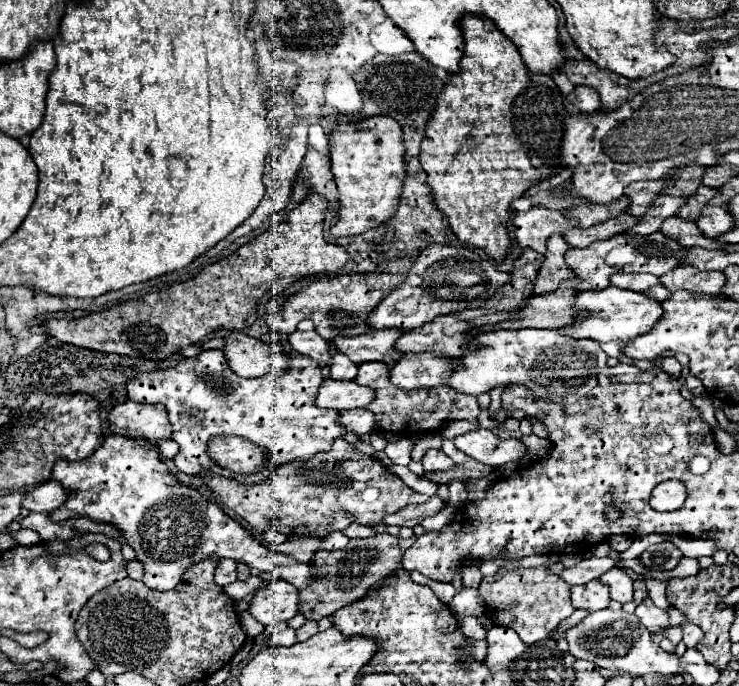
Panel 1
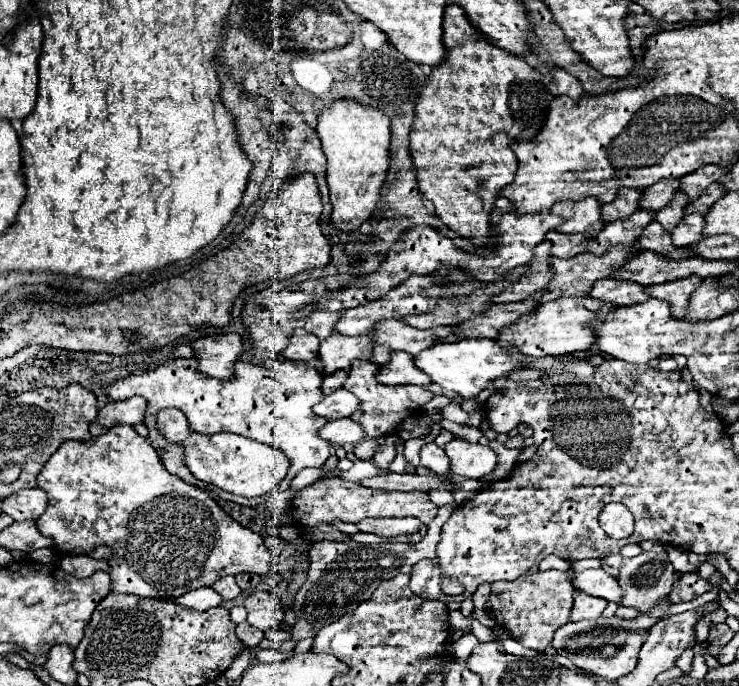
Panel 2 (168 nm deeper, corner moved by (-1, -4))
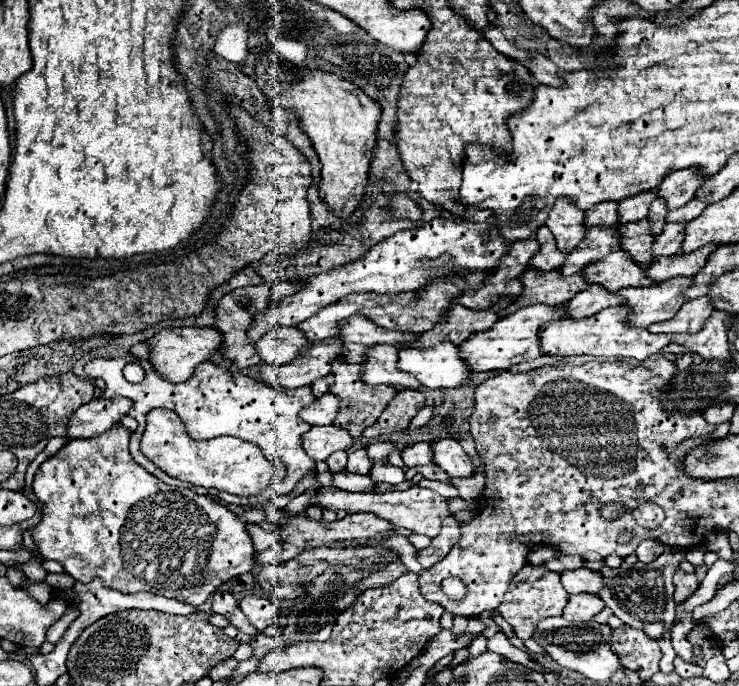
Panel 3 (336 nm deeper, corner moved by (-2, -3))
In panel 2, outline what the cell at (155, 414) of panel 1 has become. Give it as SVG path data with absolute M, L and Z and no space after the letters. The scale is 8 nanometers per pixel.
M139 395L125 401L109 401L103 409L99 409L95 421L89 425L89 433L97 437L97 435L103 435L107 429L115 427L117 423L125 423L125 425L143 423L145 407L147 407L147 401Z

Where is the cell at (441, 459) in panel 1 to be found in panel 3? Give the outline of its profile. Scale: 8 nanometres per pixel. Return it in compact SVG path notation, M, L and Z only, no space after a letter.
M418 442L402 450L402 460L406 466L422 466L432 464L432 446L430 442Z

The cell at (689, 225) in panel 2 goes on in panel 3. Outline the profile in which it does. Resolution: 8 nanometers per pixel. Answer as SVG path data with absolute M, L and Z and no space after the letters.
M668 222L664 226L664 232L660 236L656 236L654 246L652 246L652 254L658 256L674 256L680 252L682 242L684 242L684 232L686 232L686 224L676 224L676 222Z

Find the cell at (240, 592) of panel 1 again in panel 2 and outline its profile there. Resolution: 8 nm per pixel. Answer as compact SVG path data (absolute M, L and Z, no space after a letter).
M201 587L195 591L189 591L177 599L173 599L175 605L191 609L191 611L207 611L211 607L217 607L223 603L223 599L219 599L219 595L211 589L211 587Z

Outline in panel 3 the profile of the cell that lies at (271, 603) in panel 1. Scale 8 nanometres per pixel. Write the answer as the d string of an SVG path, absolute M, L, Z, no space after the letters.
M250 594L240 600L240 610L246 614L250 624L262 632L266 626L274 624L278 618L278 600Z

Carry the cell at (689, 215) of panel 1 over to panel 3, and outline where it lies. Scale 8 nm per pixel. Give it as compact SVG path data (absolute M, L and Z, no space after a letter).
M656 198L656 200L652 202L652 206L650 206L650 214L648 214L648 220L650 220L650 224L652 224L650 232L652 232L654 236L658 236L658 234L662 232L664 224L666 224L666 214L668 214L668 208L666 208L664 200Z

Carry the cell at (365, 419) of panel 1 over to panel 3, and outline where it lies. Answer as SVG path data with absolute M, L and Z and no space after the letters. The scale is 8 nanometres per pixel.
M312 426L302 436L302 446L306 454L314 460L326 460L336 450L348 450L352 446L350 432L344 432L342 428L330 426Z

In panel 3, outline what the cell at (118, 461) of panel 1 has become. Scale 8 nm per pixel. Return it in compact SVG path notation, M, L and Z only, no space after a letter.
M114 424L108 432L96 436L96 438L74 438L68 440L64 448L60 448L52 458L48 458L36 472L34 476L34 494L44 502L44 514L38 526L32 528L32 538L40 548L40 554L44 560L56 560L64 566L64 570L80 582L90 582L94 576L100 576L104 580L106 588L114 588L122 594L136 594L136 592L152 592L152 594L162 594L166 598L178 598L182 602L188 604L204 604L212 592L216 592L216 588L220 588L228 578L252 572L254 564L256 564L256 550L252 544L252 536L246 530L246 524L236 518L236 514L232 514L222 502L210 498L210 496L198 496L196 492L192 492L190 488L174 488L164 484L162 480L158 480L156 476L152 476L150 472L146 472L144 468L140 468L140 464L132 462L132 456L128 452L128 442L130 442L130 430L124 428L122 424Z

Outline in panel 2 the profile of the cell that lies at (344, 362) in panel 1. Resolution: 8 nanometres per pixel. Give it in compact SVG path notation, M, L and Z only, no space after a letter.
M339 371L339 373L333 373L333 375L325 375L323 377L323 385L321 385L323 395L329 395L335 389L339 389L345 379L347 379L347 371Z

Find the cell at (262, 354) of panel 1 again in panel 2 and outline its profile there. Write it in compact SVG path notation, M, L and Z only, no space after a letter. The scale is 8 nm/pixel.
M237 333L201 337L191 343L195 359L199 361L197 369L209 377L227 379L233 373L235 361L241 355L241 337Z

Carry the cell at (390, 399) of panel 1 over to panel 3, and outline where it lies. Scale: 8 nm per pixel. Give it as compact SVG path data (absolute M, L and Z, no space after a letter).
M334 360L332 362L332 374L334 374L334 384L330 386L330 392L340 396L342 398L342 408L334 420L336 426L342 426L346 428L354 438L362 436L364 428L368 428L382 412L384 408L388 406L388 402L396 396L398 390L394 390L392 386L386 386L386 384L378 384L378 386L368 386L360 380L364 372L364 366L362 364L348 364L348 362L342 362L342 360Z

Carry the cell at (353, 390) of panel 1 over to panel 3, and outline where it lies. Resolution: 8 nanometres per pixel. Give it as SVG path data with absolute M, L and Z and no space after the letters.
M330 392L318 398L312 406L306 406L300 412L300 418L312 426L328 426L334 422L336 412L340 410L340 398L332 396Z

